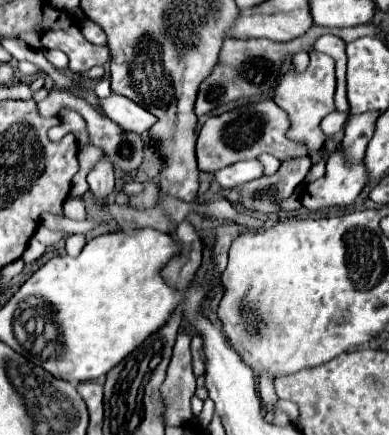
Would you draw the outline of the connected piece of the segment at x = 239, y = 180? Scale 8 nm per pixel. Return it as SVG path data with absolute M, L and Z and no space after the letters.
M253 159L253 161L239 161L235 165L229 165L225 169L219 169L215 173L215 181L221 187L239 187L251 179L257 179L263 175L263 165Z

